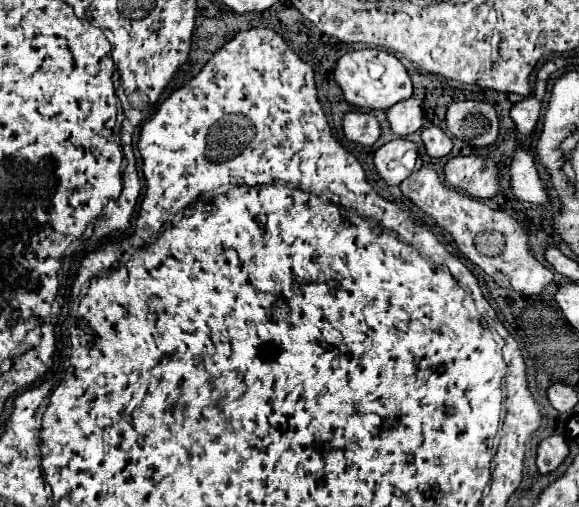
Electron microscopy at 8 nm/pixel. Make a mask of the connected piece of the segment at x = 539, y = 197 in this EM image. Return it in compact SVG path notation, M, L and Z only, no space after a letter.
M518 145L516 153L510 161L510 189L516 199L530 201L530 203L546 203L546 187L542 185L534 159L528 149Z

